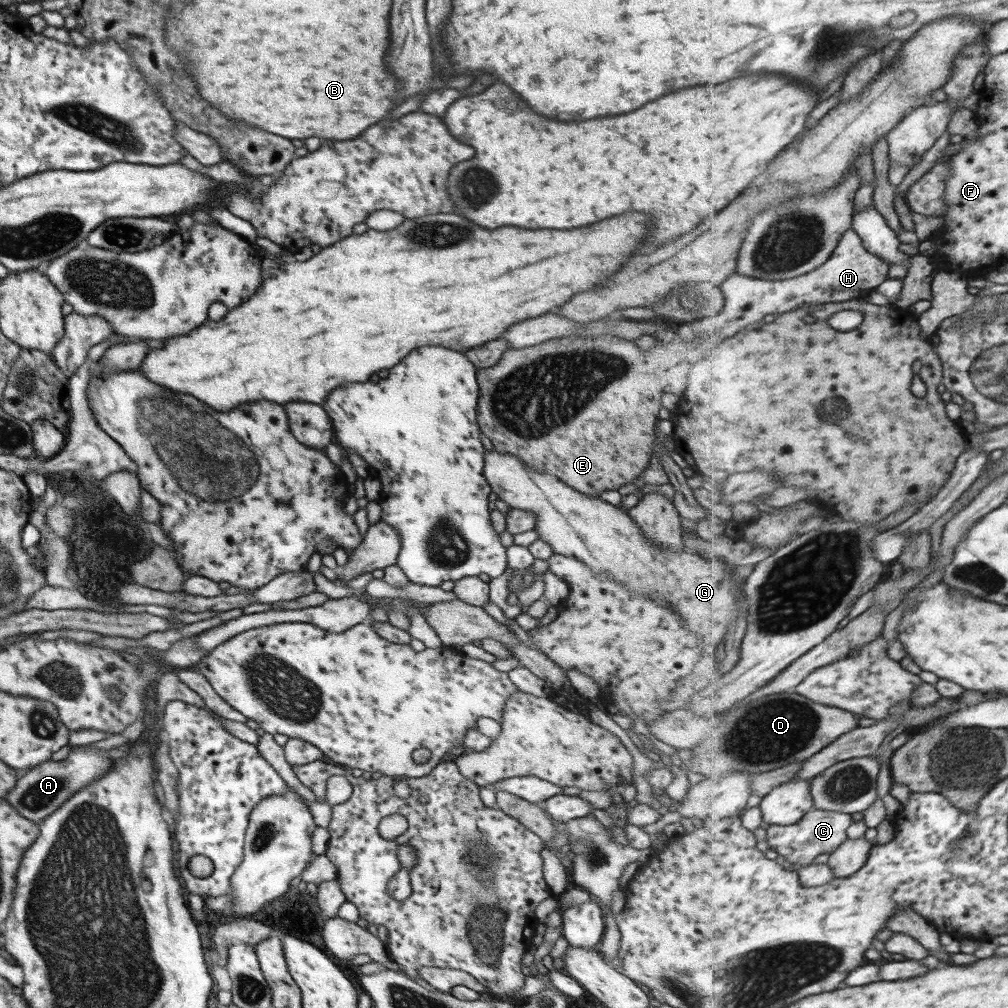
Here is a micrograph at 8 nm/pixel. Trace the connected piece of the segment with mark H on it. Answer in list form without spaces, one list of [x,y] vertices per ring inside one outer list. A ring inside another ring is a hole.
[[[849,230],[838,249],[826,264],[818,270],[789,280],[760,280],[736,272],[721,289],[726,297],[726,306],[720,321],[708,321],[702,325],[705,332],[719,333],[722,338],[732,338],[746,327],[763,321],[766,314],[781,315],[805,304],[846,302],[864,298],[870,291],[879,290],[890,274],[889,260],[870,253],[863,238],[856,230]]]

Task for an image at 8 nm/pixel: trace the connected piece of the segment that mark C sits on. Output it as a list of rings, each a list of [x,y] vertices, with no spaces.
[[[815,809],[802,818],[798,824],[790,826],[770,825],[766,840],[771,848],[787,859],[789,866],[808,866],[822,854],[836,852],[849,839],[850,827],[854,818],[846,812]]]

